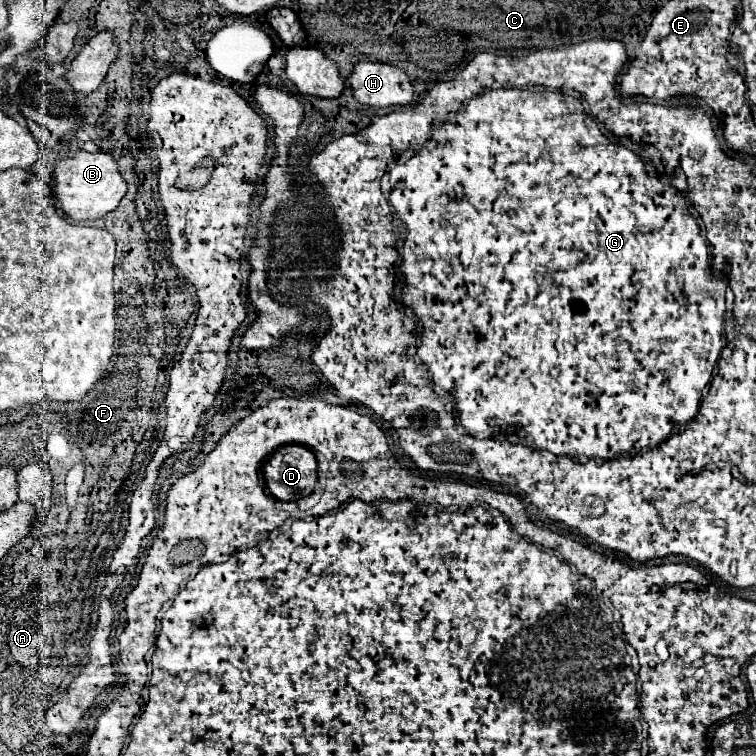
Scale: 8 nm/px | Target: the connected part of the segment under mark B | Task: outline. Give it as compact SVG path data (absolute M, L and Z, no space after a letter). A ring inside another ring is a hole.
M79 151L75 157L61 159L55 165L55 187L53 197L61 209L75 221L99 219L119 207L119 201L127 193L127 183L119 173L115 159L109 153L87 153Z

